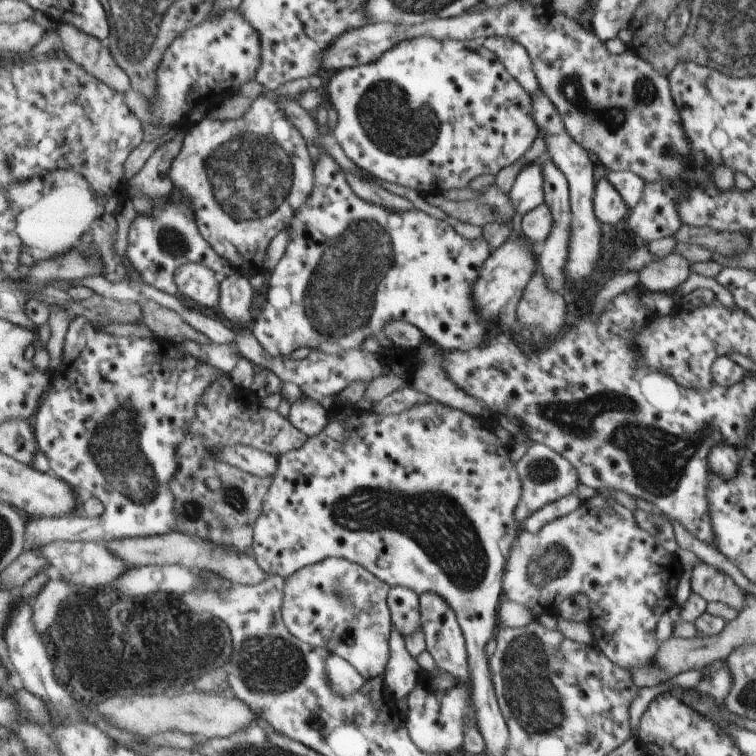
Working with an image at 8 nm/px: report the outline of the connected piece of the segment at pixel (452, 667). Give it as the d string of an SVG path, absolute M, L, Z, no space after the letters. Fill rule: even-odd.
M421 593L419 595L420 629L424 634L426 651L434 658L437 671L448 673L463 685L470 684L469 667L461 629L457 624L449 605L436 594Z

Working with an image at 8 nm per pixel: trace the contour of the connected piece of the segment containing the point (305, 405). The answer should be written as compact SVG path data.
M304 396L303 399L289 404L288 421L297 430L305 433L309 438L324 431L331 413L326 412L317 401L312 401Z

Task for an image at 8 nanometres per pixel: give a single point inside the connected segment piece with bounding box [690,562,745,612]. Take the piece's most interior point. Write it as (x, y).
(706, 581)

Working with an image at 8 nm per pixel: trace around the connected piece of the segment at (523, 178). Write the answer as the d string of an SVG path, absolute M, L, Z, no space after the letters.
M544 152L525 165L515 177L514 183L508 190L508 197L515 213L524 215L525 212L544 202L542 162L546 158Z

